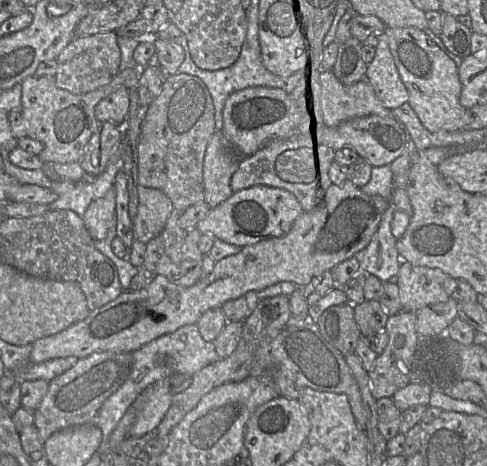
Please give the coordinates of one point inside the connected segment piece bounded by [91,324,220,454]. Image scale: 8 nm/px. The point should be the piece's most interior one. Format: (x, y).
(158, 359)

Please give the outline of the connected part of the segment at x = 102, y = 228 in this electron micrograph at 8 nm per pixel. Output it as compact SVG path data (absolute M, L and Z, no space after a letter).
M110 189L102 198L93 201L82 216L84 225L94 241L103 240L113 223L115 192Z

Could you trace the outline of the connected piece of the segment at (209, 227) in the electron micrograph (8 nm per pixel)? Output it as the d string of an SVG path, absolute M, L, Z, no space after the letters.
M255 185L233 192L217 207L209 209L207 215L197 223L195 229L200 234L210 234L226 243L244 247L286 235L302 213L303 209L299 201L289 191Z

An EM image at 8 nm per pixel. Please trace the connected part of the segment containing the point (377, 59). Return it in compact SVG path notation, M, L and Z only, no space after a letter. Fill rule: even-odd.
M381 32L374 59L367 66L366 79L388 109L394 110L408 102L408 90L399 75L386 32Z

